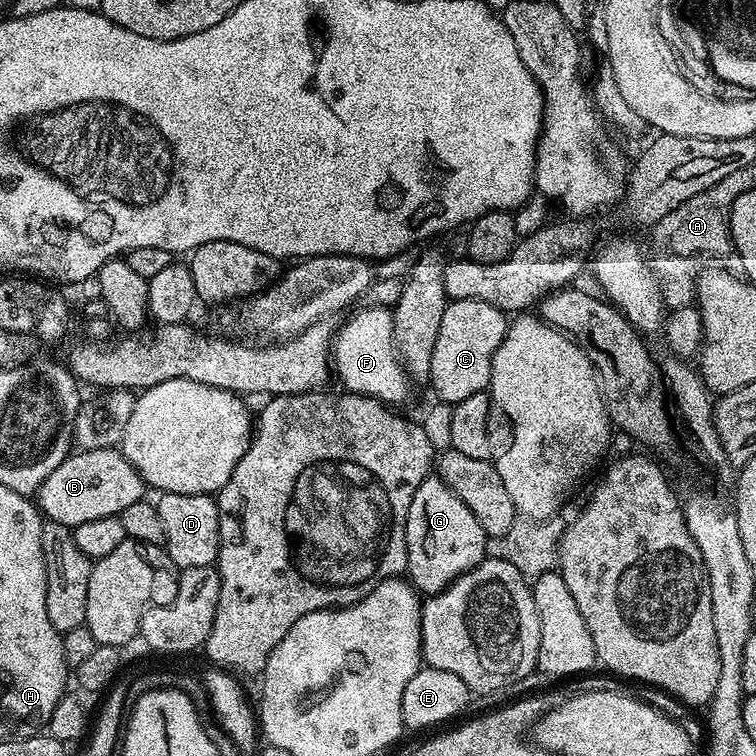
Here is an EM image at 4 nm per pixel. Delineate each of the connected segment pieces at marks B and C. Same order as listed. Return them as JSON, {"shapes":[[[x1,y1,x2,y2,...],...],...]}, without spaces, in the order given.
{"shapes":[[[119,447,76,450,50,473,46,482,42,482,38,493,38,507,51,523,74,530,82,526,82,522,119,516,122,510,126,510,126,506,145,499,145,496,143,478]],[[453,300,446,306,428,371,428,380,436,391,437,401,455,406,487,389,492,359,502,338,508,333,509,323,506,313,498,310,498,306,490,306,490,302]]]}

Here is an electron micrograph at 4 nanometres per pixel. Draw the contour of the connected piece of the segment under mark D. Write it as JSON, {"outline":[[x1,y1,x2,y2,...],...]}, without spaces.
{"outline":[[161,492,155,506,162,518,162,526,166,529,163,547,167,559,169,556,177,564,177,569,215,565,220,549,220,515,215,495]]}

